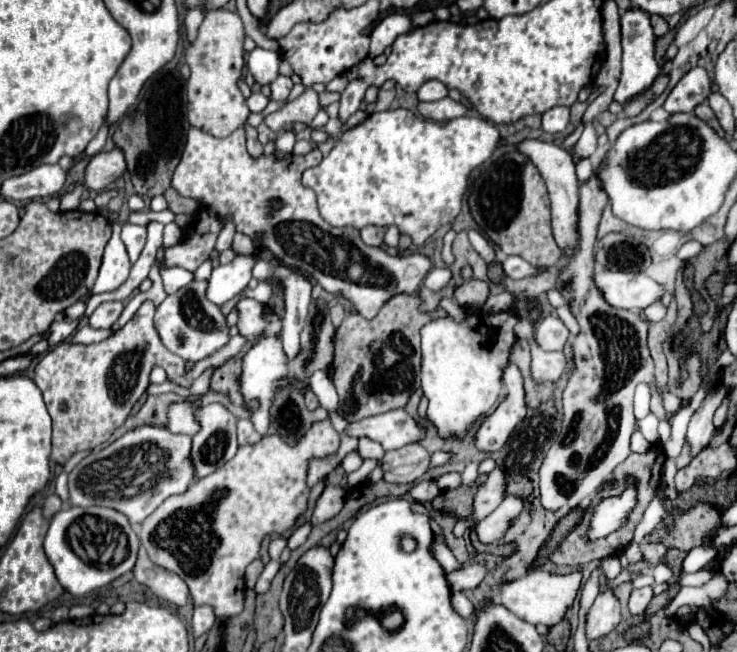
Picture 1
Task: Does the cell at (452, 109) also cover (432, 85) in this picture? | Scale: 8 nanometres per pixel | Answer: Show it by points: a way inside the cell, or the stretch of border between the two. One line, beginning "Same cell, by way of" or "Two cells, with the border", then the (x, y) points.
Two cells, with the border (420, 101), (434, 102), (435, 100), (441, 100), (441, 98), (446, 98), (448, 95)

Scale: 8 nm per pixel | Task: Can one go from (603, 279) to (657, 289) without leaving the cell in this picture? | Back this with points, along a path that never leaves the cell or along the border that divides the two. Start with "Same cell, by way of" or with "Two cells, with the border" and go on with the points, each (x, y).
Same cell, by way of (655, 289)

